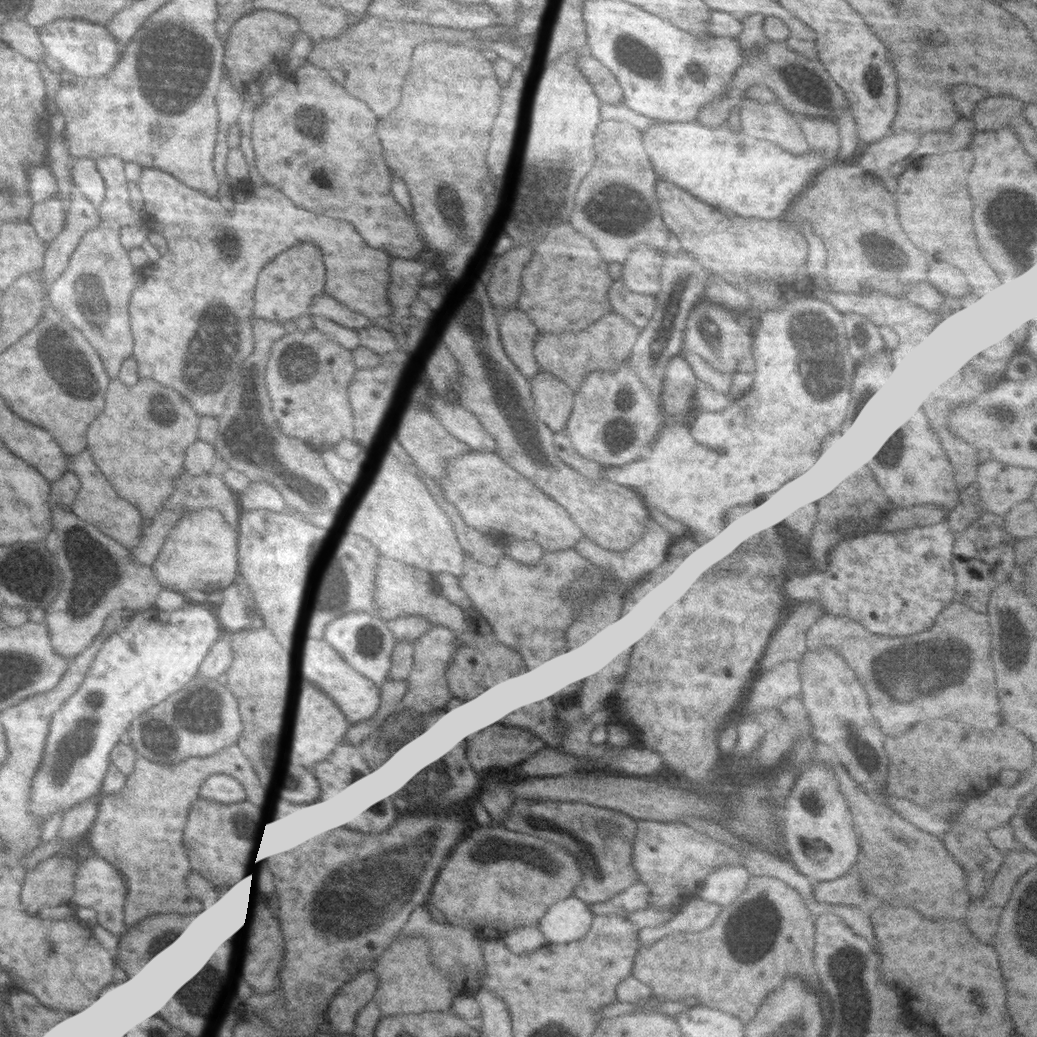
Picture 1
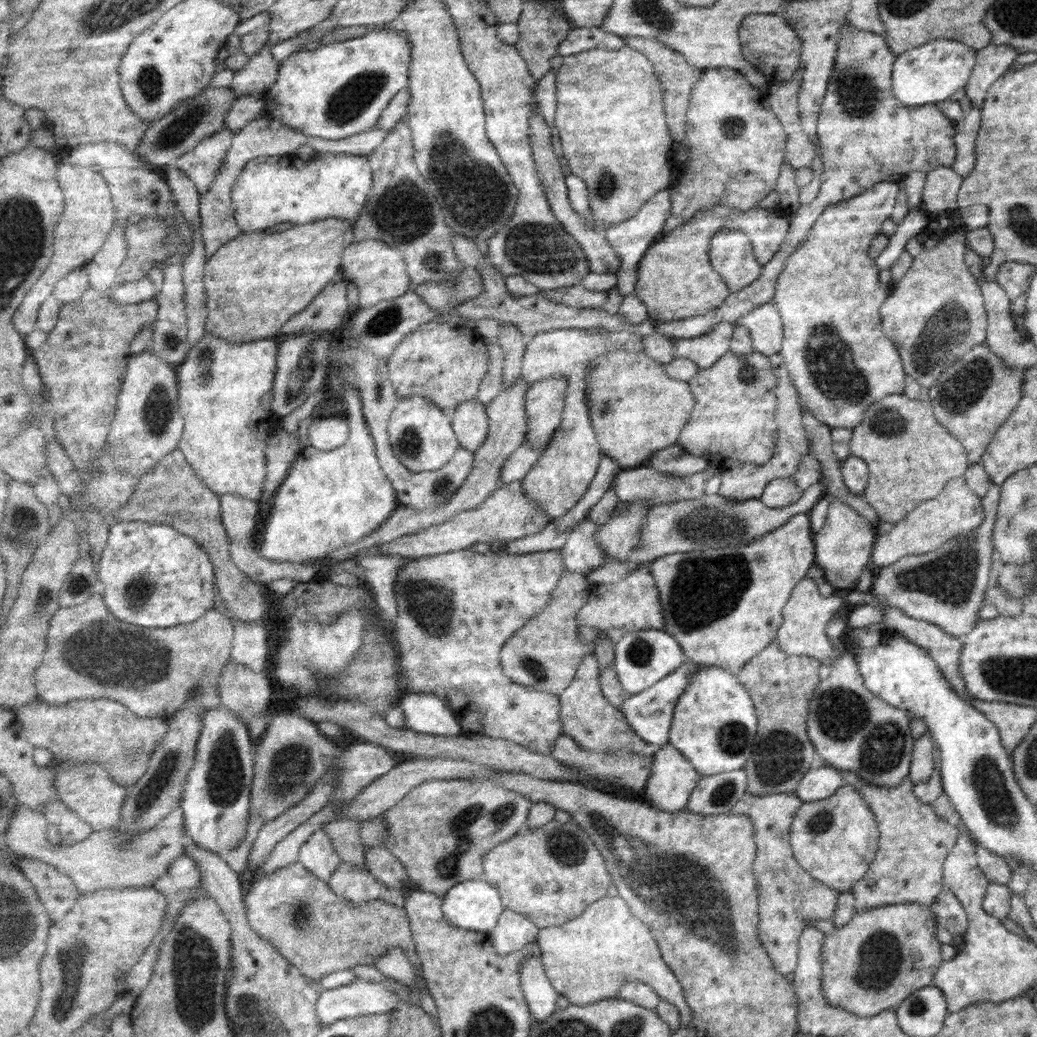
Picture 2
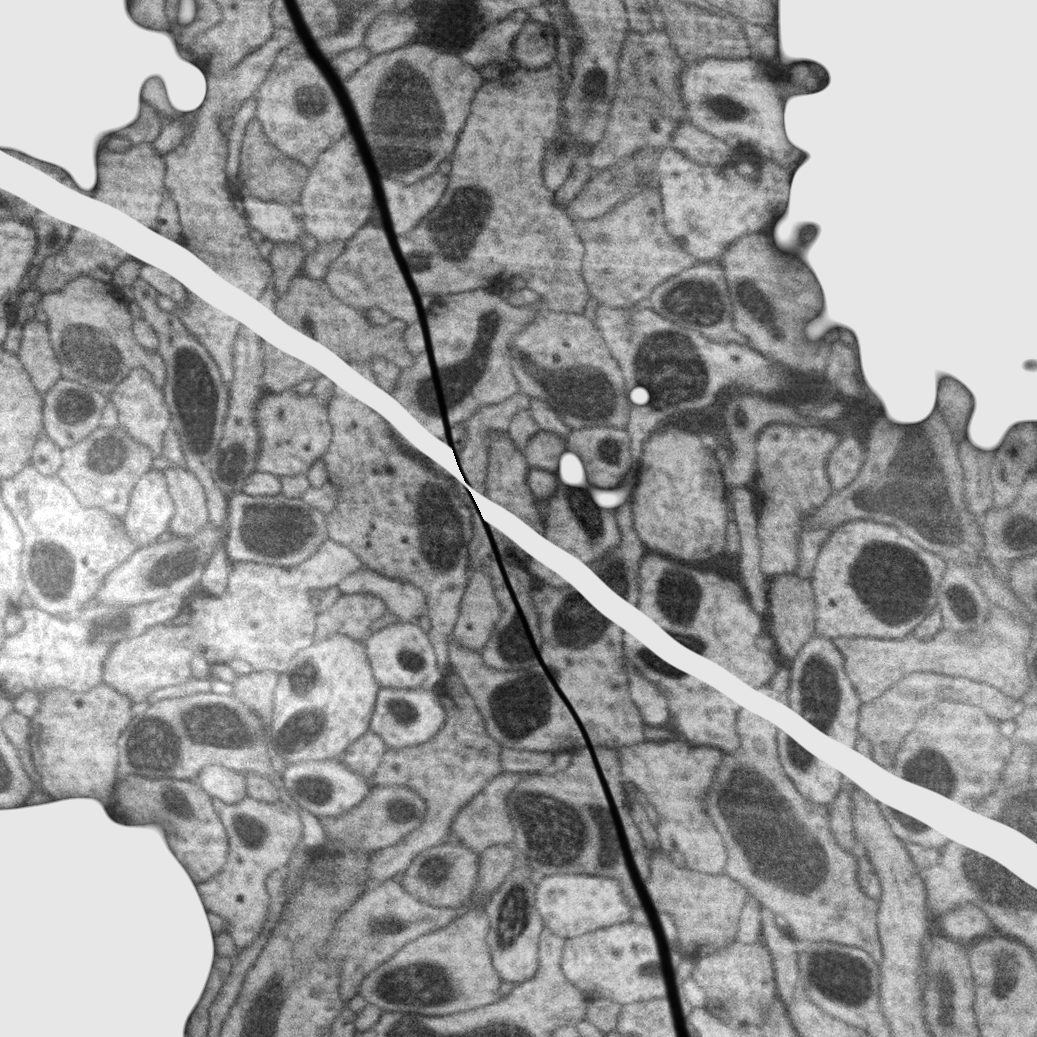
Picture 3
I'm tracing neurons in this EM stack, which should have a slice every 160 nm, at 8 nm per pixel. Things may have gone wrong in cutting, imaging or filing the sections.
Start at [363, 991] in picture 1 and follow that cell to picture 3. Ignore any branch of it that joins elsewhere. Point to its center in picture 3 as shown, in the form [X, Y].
[444, 973]

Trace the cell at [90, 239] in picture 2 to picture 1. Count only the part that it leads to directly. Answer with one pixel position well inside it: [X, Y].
[934, 207]

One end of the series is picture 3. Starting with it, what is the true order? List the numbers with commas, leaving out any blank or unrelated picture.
3, 2, 1

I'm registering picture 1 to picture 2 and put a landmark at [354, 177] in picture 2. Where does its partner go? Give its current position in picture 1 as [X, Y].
[659, 161]

